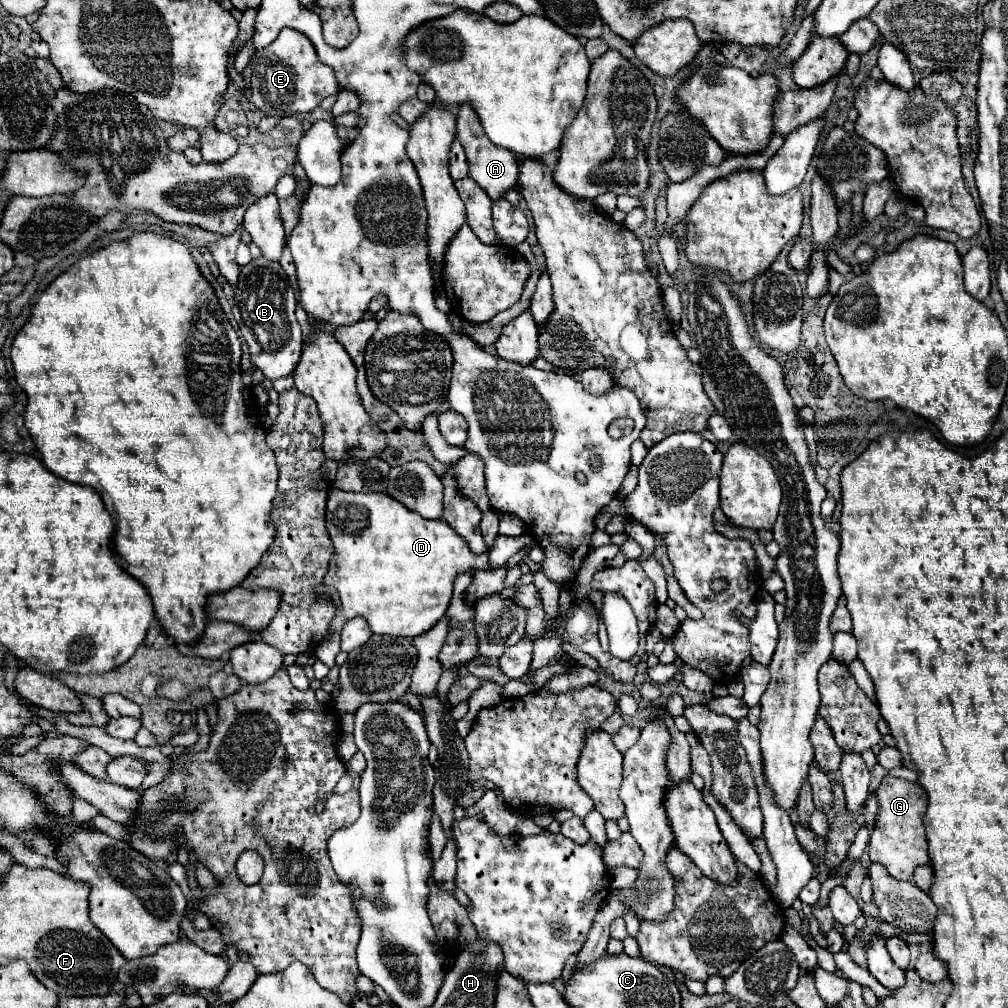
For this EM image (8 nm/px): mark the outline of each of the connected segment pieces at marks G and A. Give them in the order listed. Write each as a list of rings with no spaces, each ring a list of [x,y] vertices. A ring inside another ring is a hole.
[[[886,776],[876,790],[878,814],[868,842],[870,860],[882,864],[896,880],[912,880],[912,872],[918,864],[928,864],[928,844],[922,824],[922,816],[928,806],[928,796],[918,782],[906,782],[894,776]]]
[[[462,102],[458,106],[458,140],[462,142],[466,156],[468,156],[468,164],[470,164],[470,178],[474,178],[492,200],[502,198],[502,194],[510,188],[516,186],[518,180],[518,156],[506,148],[500,148],[496,144],[492,144],[480,124],[478,114],[472,110],[472,106],[468,102]]]

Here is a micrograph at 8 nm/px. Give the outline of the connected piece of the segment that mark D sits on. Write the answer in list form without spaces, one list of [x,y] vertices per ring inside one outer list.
[[[336,488],[330,490],[328,494],[328,508],[326,508],[326,526],[328,526],[328,532],[330,532],[330,538],[334,542],[334,554],[330,558],[330,568],[326,572],[326,578],[324,578],[324,584],[332,584],[336,590],[338,590],[338,596],[340,596],[340,610],[336,612],[334,620],[330,622],[328,626],[328,632],[334,634],[334,632],[340,632],[342,626],[346,624],[346,620],[350,618],[356,618],[356,616],[362,616],[368,624],[370,624],[370,630],[374,634],[390,634],[390,636],[406,636],[406,638],[416,638],[424,632],[428,632],[446,612],[448,608],[448,600],[452,596],[452,580],[460,574],[460,572],[466,572],[470,568],[474,568],[474,554],[470,552],[468,544],[448,526],[444,524],[444,520],[426,520],[422,518],[420,514],[414,514],[412,510],[404,508],[400,502],[392,500],[388,494],[352,494],[352,492],[340,492]]]

